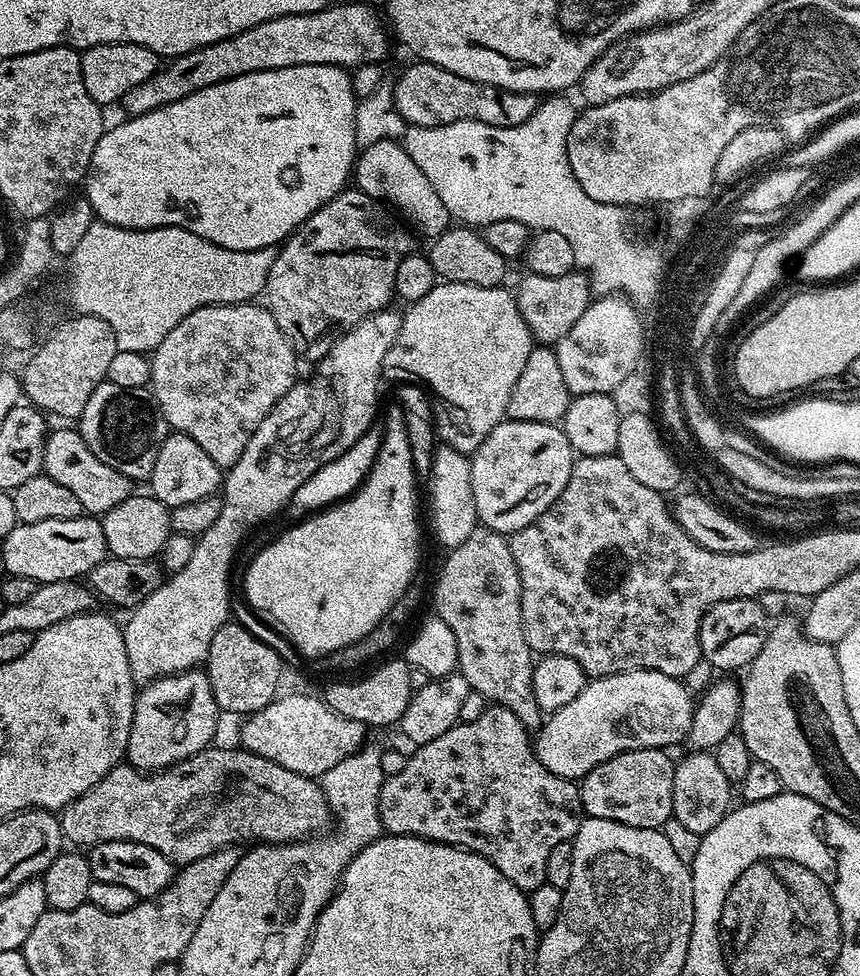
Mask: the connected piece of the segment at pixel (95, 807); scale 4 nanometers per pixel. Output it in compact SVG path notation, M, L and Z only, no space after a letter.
M209 746L204 751L186 758L174 766L163 768L161 772L142 772L127 762L117 764L115 768L110 770L110 774L106 774L106 778L102 778L102 782L90 786L90 790L86 790L86 794L82 794L74 802L67 804L59 813L65 841L72 846L91 846L102 842L118 842L119 840L142 842L142 846L150 846L150 850L158 850L158 854L171 860L173 865L183 866L198 858L206 858L206 854L214 854L214 850L222 850L229 846L244 846L249 842L259 842L261 845L291 844L294 840L306 840L309 836L323 833L329 827L330 813L324 797L324 790L313 777L294 774L294 770L286 770L286 766L278 766L278 762L270 762L270 758L256 756L252 752L244 751L239 746L233 746L233 748L216 747Z

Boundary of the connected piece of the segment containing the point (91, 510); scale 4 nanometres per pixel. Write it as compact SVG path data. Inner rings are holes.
M53 427L44 437L42 472L74 493L78 497L78 502L82 502L84 512L88 514L103 514L114 510L118 502L126 502L126 498L134 492L134 482L126 478L126 474L118 474L114 466L106 466L102 458L95 456L75 427Z

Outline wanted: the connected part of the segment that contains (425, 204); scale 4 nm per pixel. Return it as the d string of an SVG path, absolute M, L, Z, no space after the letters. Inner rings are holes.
M382 140L363 149L354 165L354 182L355 180L359 191L388 203L391 207L398 207L401 212L399 215L415 233L435 238L451 225L452 219L442 198L435 193L426 174L415 165L403 145L396 140Z

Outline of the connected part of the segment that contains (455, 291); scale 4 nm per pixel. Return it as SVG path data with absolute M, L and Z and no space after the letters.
M437 282L434 290L430 290L430 294L426 294L426 298L413 300L407 305L408 312L405 311L402 315L402 326L398 330L398 338L394 338L394 346L390 346L382 365L382 376L385 381L409 380L412 384L421 384L428 391L428 396L432 399L432 416L436 419L436 432L441 436L439 439L443 443L449 444L454 450L465 454L471 454L476 451L478 446L482 446L486 434L490 434L490 430L494 430L494 426L498 426L507 417L508 403L510 402L510 393L514 390L514 382L518 382L522 370L526 370L526 358L530 358L534 347L532 332L519 312L516 297L512 292L508 293L506 289L507 287L504 286L487 288L486 286Z

